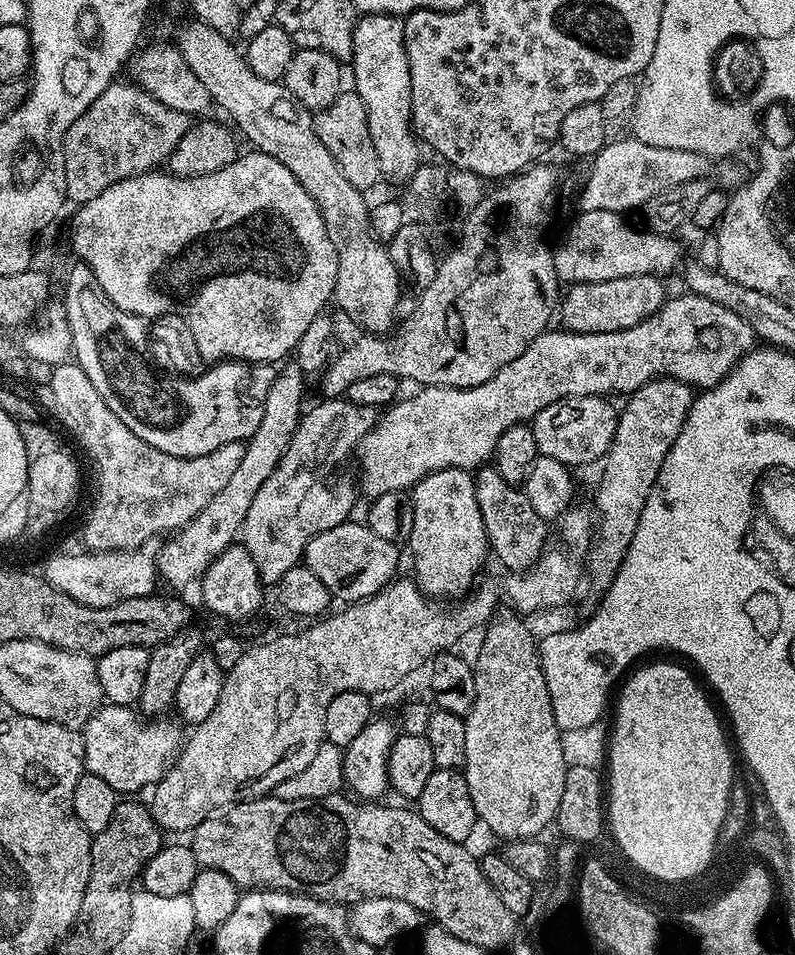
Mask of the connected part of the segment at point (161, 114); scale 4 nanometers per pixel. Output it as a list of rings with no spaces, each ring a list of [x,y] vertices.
[[[113,82],[66,130],[64,165],[66,166],[66,197],[79,206],[98,198],[106,186],[114,186],[131,176],[153,171],[163,165],[178,146],[182,134],[190,126],[190,117],[175,112],[135,82]]]

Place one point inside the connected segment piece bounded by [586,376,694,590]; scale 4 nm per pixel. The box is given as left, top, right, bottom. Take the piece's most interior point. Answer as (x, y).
(653, 416)

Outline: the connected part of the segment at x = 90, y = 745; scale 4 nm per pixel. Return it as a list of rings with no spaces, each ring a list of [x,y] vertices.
[[[105,703],[82,729],[86,771],[102,778],[117,794],[140,794],[136,792],[151,789],[182,748],[181,725],[175,719],[168,719],[145,718],[135,707]]]

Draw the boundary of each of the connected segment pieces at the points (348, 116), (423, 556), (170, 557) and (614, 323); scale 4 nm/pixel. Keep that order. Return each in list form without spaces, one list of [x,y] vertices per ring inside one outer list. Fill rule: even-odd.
[[[354,90],[341,91],[330,106],[315,113],[316,133],[326,145],[326,150],[334,154],[334,162],[338,162],[338,170],[346,174],[350,186],[361,190],[369,190],[376,183],[381,183],[378,154],[374,154],[374,142],[370,142],[370,126],[366,122],[366,106],[362,98]]]
[[[447,468],[426,474],[426,478],[422,478],[410,489],[410,495],[414,510],[414,530],[410,530],[406,548],[412,551],[416,585],[425,596],[440,602],[452,602],[469,595],[477,583],[476,575],[483,570],[488,556],[490,560],[486,526],[482,526],[482,510],[478,510],[478,498],[474,494],[473,473],[466,468]]]
[[[295,366],[280,368],[274,382],[270,386],[270,394],[266,394],[266,402],[262,412],[262,422],[258,422],[258,430],[244,444],[242,463],[238,470],[226,481],[226,486],[206,502],[206,506],[191,522],[184,525],[171,537],[172,540],[159,553],[156,561],[157,573],[172,588],[184,588],[187,584],[195,585],[210,566],[210,562],[223,548],[229,548],[241,535],[246,518],[246,510],[250,510],[250,502],[254,502],[254,494],[262,487],[262,482],[274,474],[282,454],[286,454],[286,446],[290,446],[294,430],[298,426],[304,404],[305,373]]]
[[[659,276],[613,278],[609,281],[573,283],[562,296],[558,312],[564,315],[563,327],[569,332],[613,332],[619,328],[638,326],[663,306],[665,281]]]

